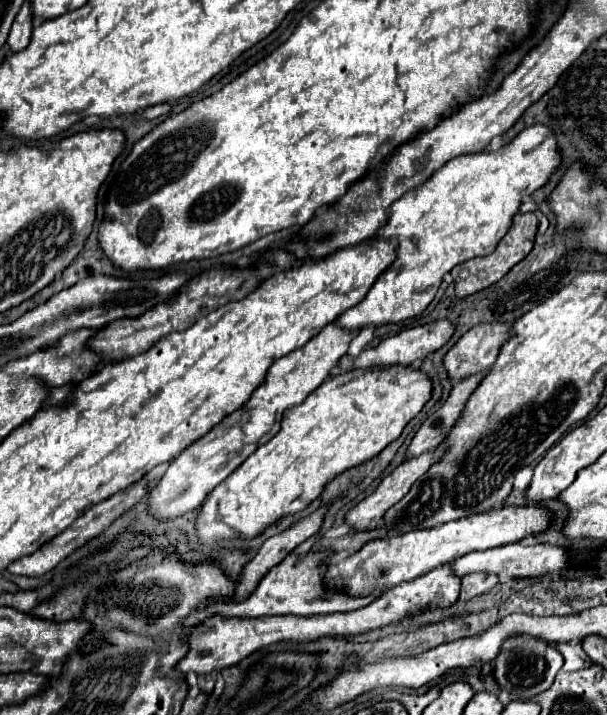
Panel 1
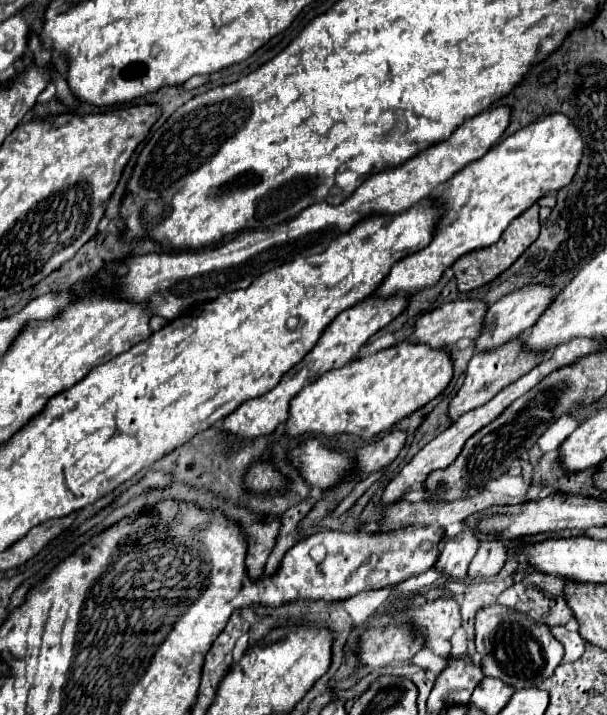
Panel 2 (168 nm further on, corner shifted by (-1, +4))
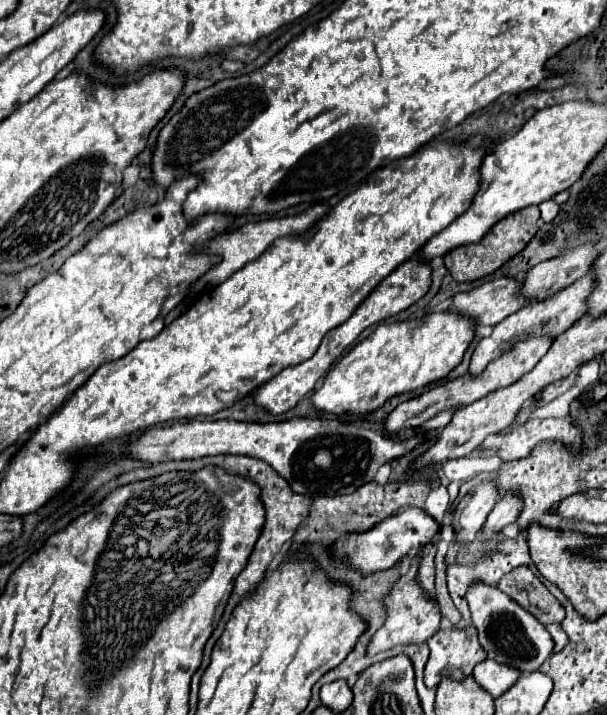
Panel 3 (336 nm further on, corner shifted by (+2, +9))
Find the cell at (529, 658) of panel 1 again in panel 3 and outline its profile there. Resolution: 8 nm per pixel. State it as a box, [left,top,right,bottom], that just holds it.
[466,583,554,675]

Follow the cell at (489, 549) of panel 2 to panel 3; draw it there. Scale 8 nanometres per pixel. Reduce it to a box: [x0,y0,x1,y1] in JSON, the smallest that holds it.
[484,493,524,537]

